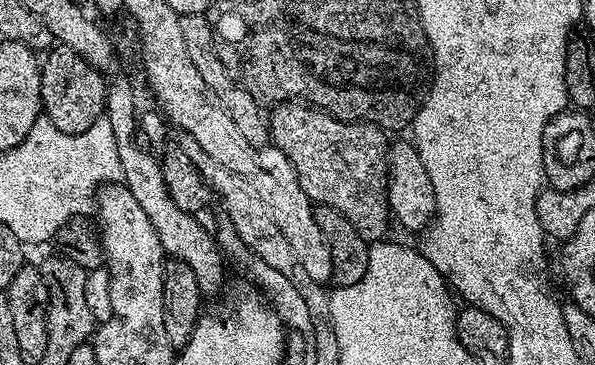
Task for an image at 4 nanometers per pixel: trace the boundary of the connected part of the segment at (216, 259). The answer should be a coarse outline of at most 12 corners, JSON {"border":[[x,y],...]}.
{"border":[[109,77],[104,115],[122,180],[167,257],[192,266],[203,294],[226,280],[218,241],[170,200],[159,157],[136,146],[140,108]]}

